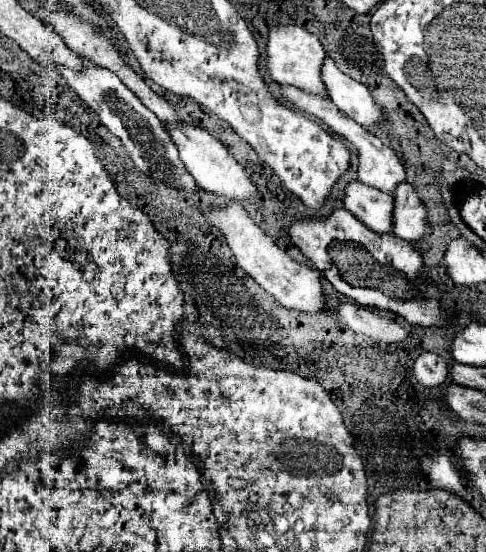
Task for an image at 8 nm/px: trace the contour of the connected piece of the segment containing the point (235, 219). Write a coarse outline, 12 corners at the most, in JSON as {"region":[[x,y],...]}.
{"region":[[240,202],[208,210],[238,264],[282,306],[326,312],[320,272],[294,262]]}

